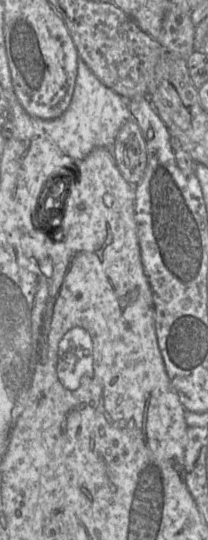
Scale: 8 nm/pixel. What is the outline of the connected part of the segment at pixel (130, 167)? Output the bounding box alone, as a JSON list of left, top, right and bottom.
[112,118,147,186]

